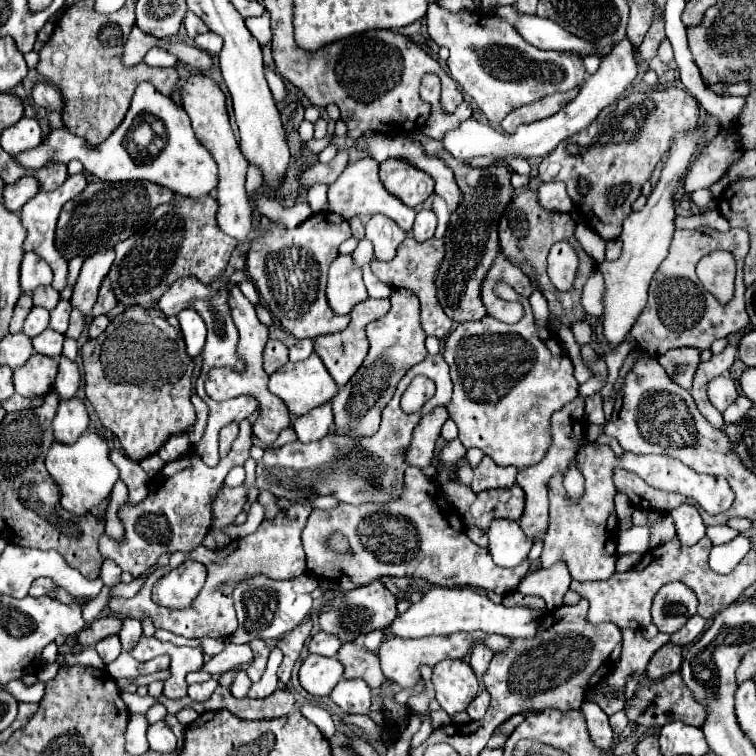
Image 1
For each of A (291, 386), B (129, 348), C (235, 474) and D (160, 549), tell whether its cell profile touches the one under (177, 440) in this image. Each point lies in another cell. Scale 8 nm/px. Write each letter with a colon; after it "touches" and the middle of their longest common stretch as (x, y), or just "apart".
A: apart
B: touches (168, 437)
C: apart
D: touches (177, 458)

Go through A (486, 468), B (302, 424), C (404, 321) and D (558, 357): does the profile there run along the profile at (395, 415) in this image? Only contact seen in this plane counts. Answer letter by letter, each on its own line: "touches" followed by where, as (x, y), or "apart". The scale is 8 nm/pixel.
A: apart
B: touches (313, 440)
C: touches (382, 409)
D: touches (450, 377)

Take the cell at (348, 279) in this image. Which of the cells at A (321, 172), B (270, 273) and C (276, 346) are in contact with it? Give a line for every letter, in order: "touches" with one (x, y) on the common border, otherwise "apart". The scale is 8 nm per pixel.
A: apart
B: touches (325, 294)
C: apart

